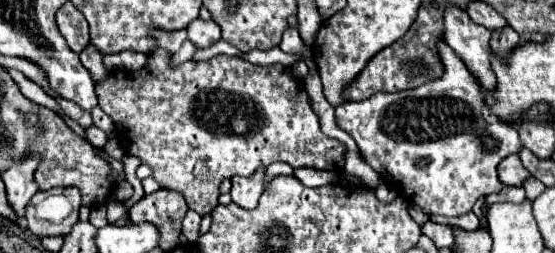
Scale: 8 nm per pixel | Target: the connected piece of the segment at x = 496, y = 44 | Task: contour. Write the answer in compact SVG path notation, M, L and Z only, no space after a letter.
M511 26L495 30L491 34L491 50L499 58L507 58L517 48L517 44L519 44L519 34Z

